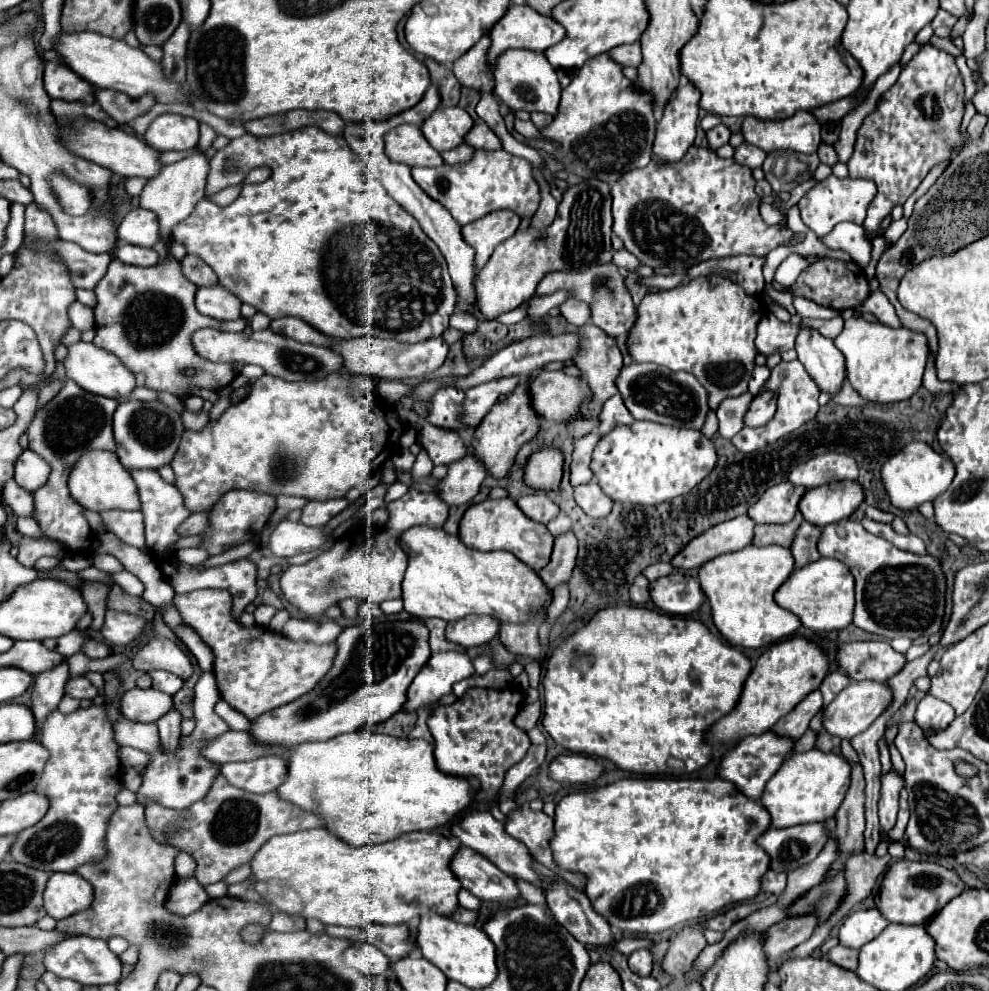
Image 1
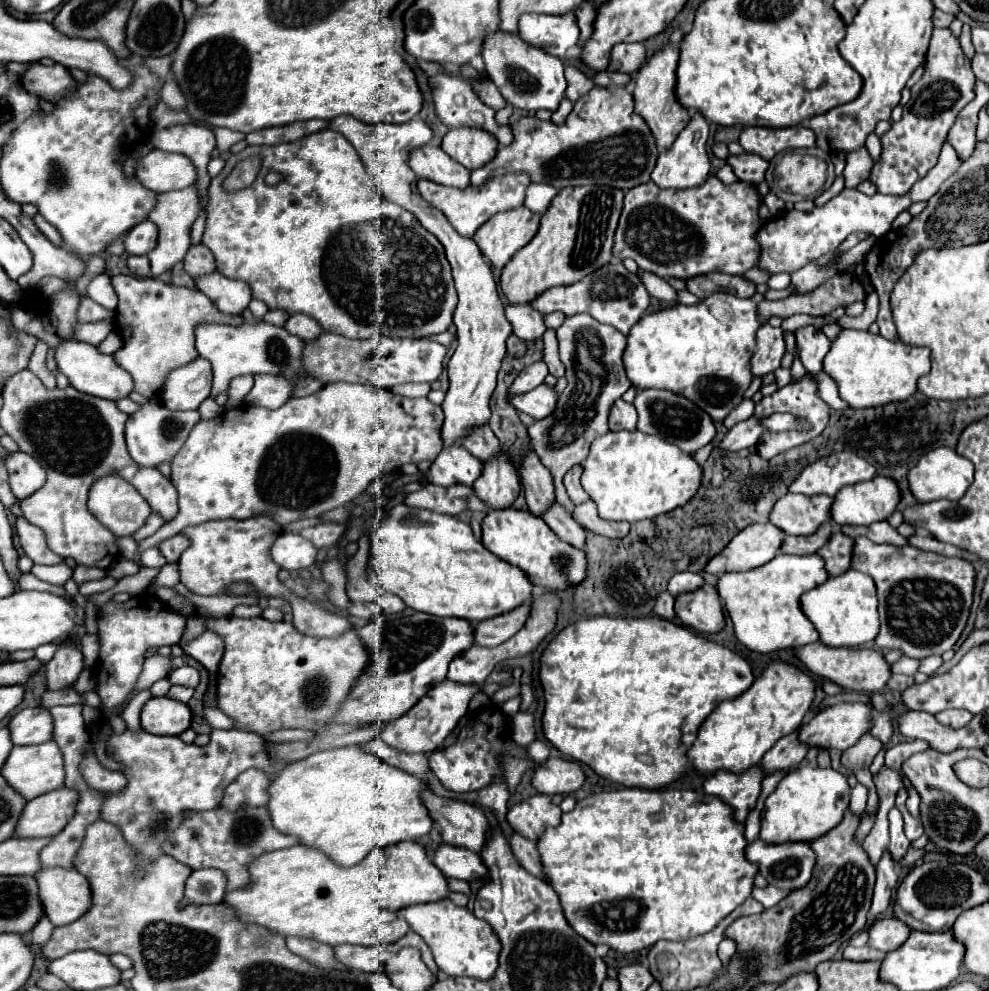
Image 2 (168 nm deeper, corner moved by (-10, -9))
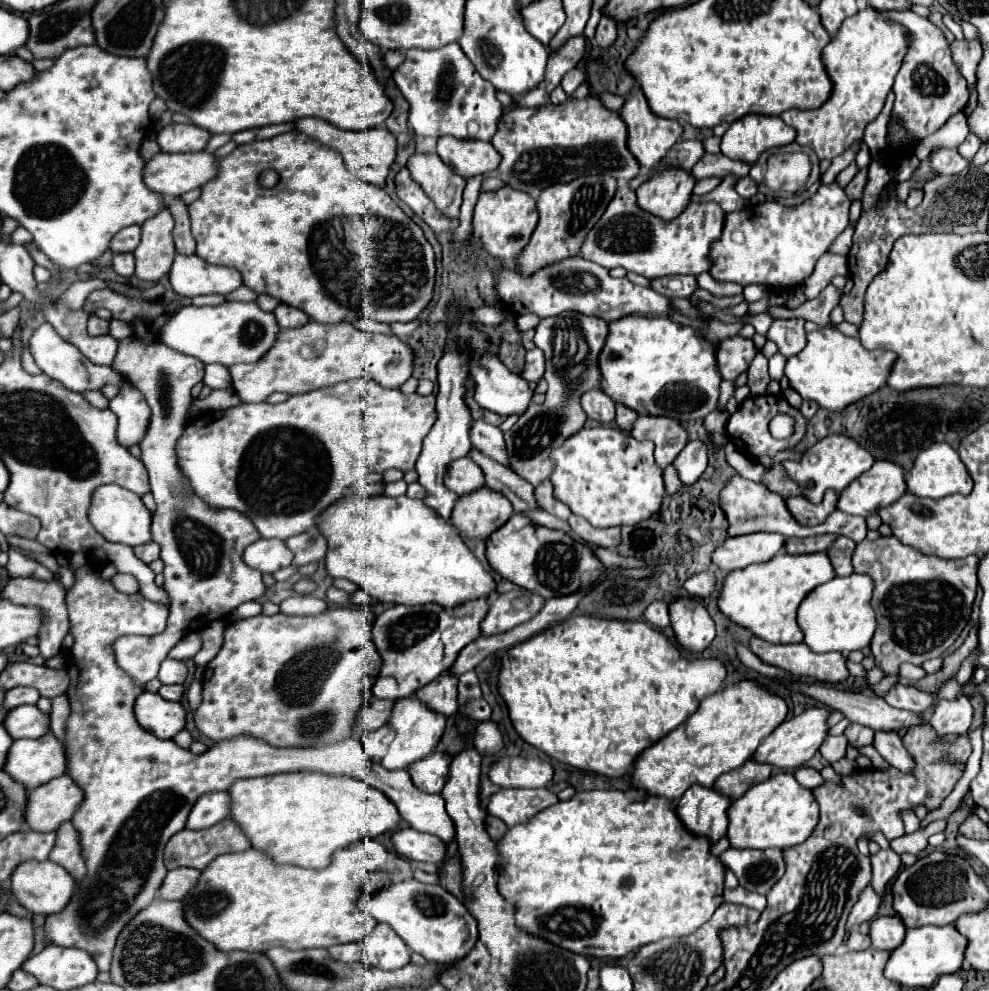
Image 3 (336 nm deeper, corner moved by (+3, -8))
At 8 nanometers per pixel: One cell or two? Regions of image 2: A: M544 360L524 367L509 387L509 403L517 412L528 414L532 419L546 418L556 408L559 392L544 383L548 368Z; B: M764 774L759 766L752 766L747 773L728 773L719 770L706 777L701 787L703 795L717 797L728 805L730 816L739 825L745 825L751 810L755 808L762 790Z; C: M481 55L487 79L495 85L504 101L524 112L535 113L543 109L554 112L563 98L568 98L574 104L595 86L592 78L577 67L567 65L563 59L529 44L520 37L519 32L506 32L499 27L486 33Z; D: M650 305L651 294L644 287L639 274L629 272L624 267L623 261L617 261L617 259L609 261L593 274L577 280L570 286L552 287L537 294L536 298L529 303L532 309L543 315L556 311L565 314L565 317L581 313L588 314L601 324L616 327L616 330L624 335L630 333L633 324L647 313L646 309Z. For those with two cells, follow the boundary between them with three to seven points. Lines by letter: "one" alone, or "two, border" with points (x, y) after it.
A: two, border (543, 383), (527, 391), (513, 393), (509, 397)
B: one
C: two, border (566, 64), (564, 66), (565, 96)
D: one

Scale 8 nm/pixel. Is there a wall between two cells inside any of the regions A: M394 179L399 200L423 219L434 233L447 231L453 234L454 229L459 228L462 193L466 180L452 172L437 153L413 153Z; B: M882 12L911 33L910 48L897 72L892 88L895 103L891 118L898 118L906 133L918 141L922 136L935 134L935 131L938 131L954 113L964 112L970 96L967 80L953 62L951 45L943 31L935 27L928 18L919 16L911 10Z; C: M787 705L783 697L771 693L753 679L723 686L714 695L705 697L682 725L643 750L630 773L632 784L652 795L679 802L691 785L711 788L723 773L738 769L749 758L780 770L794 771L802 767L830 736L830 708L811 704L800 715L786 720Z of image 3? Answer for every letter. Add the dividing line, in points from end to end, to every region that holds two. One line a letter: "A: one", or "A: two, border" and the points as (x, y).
A: two, border (406, 166), (410, 176), (435, 203), (435, 206), (442, 214), (448, 218), (459, 216)
B: one
C: two, border (786, 720), (783, 720), (758, 744), (758, 747), (751, 755), (752, 757)

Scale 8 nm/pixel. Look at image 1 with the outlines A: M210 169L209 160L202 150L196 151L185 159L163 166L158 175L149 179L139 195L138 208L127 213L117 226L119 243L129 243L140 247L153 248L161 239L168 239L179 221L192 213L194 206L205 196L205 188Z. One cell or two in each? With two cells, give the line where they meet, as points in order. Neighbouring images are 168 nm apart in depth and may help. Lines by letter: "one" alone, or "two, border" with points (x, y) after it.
A: two, border (138, 206), (149, 209), (155, 214), (161, 238)

